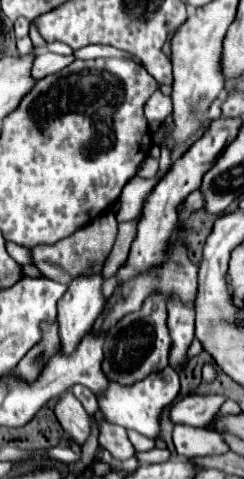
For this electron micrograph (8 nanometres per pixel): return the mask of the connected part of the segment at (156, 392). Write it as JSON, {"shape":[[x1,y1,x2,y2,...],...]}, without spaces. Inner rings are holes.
{"shape":[[167,366,163,372,153,372,147,380,133,384,131,388,119,388,119,384,109,384,107,396,99,398,99,408,103,410,105,418,113,424,119,424,127,430,135,430,143,436,157,438,159,434,159,414,165,406,169,406,179,394,179,374,175,368]]}

